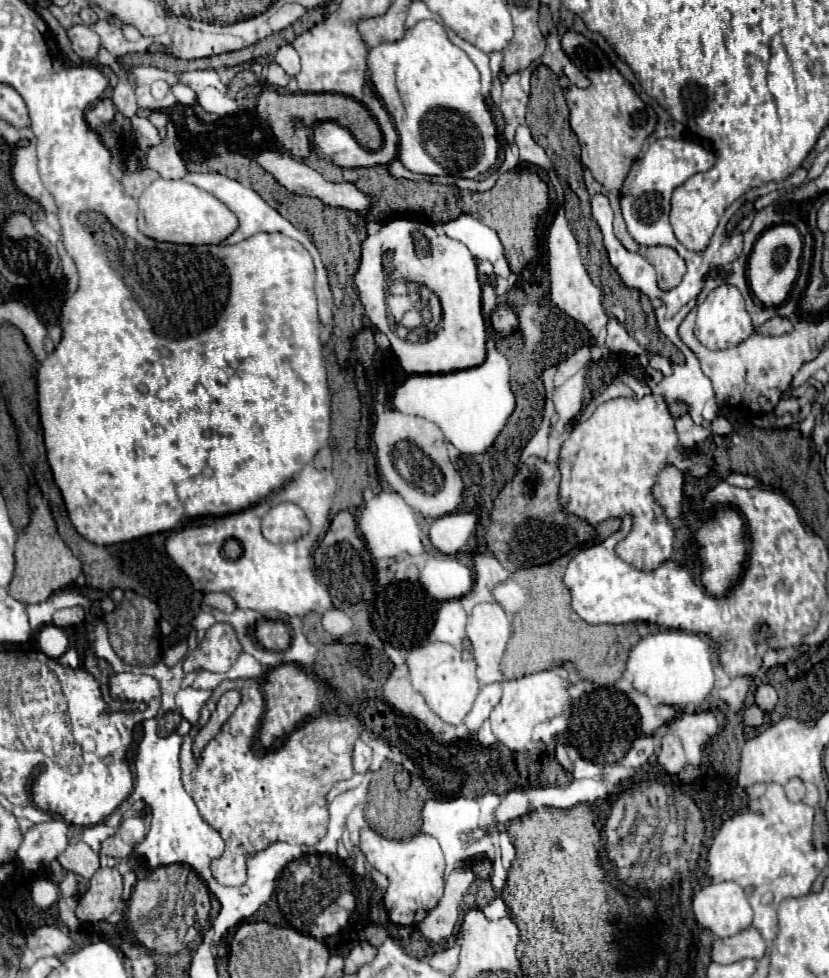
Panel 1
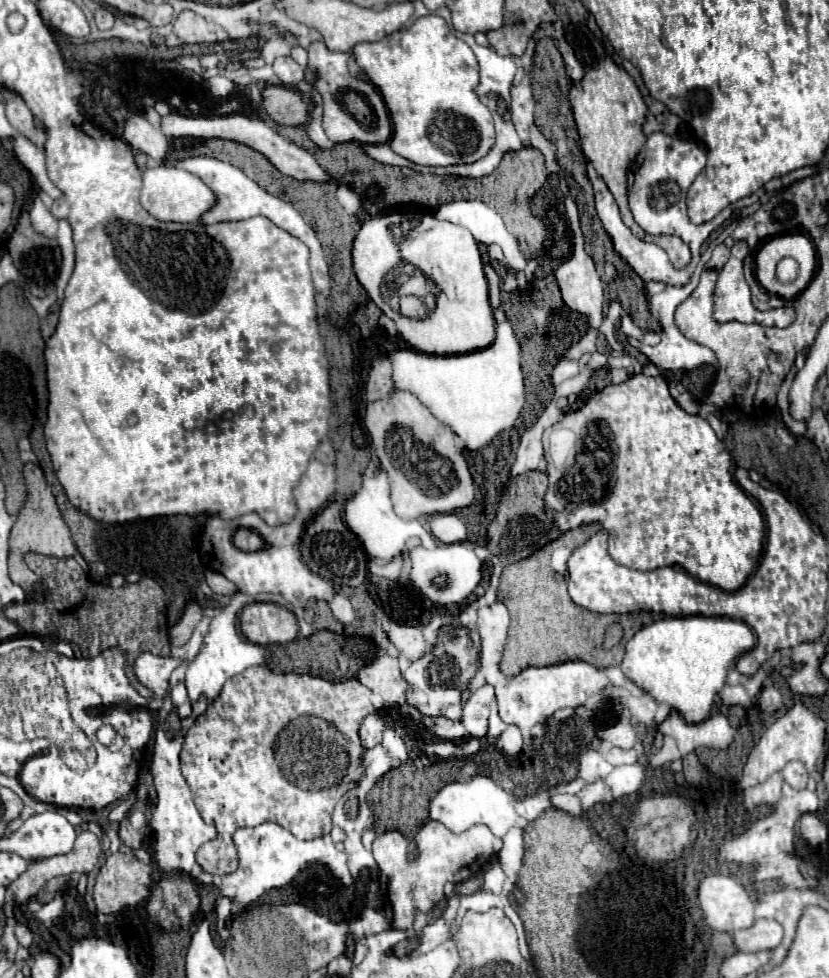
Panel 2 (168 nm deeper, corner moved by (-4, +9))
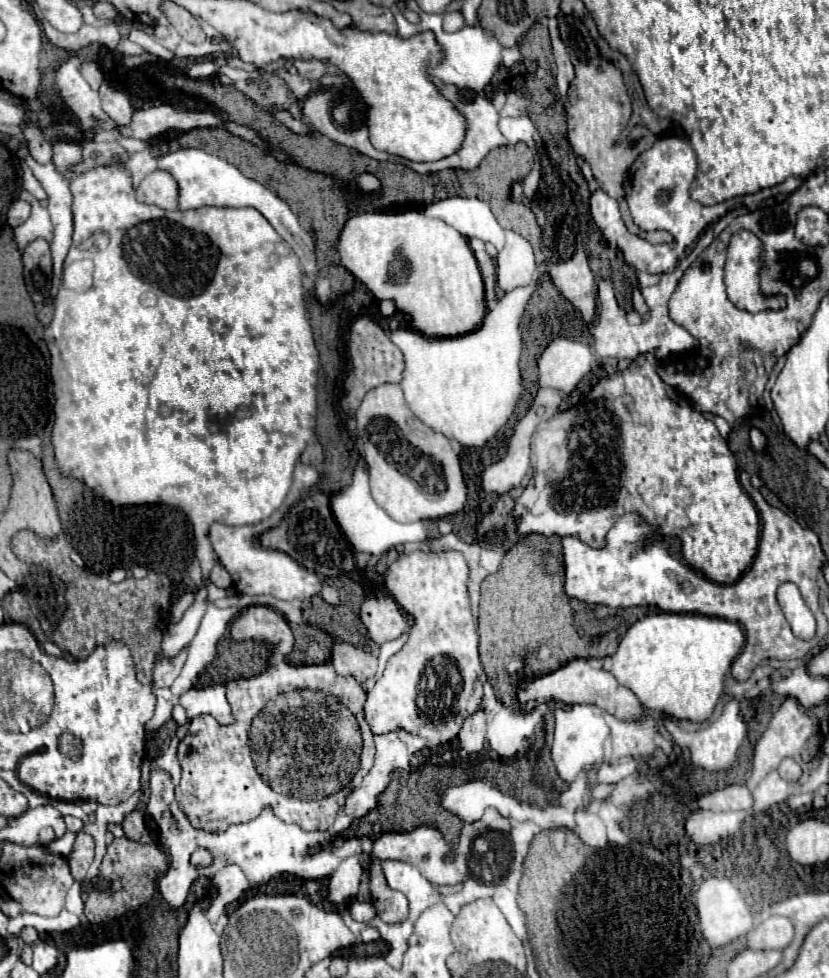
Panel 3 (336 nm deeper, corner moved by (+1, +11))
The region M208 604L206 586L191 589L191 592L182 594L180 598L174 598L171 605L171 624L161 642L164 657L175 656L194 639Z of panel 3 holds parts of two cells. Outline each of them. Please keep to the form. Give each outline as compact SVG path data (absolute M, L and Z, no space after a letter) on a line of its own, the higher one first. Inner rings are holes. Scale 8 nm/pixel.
M200 586L200 588L194 590L194 593L194 602L183 614L183 618L180 619L180 622L169 624L167 631L162 637L161 648L164 657L178 654L182 648L189 645L189 642L194 639L197 633L209 601L206 586Z
M191 589L191 592L186 592L182 594L180 598L176 596L171 605L171 623L180 622L180 619L183 618L183 614L186 613L186 610L195 599L194 590Z

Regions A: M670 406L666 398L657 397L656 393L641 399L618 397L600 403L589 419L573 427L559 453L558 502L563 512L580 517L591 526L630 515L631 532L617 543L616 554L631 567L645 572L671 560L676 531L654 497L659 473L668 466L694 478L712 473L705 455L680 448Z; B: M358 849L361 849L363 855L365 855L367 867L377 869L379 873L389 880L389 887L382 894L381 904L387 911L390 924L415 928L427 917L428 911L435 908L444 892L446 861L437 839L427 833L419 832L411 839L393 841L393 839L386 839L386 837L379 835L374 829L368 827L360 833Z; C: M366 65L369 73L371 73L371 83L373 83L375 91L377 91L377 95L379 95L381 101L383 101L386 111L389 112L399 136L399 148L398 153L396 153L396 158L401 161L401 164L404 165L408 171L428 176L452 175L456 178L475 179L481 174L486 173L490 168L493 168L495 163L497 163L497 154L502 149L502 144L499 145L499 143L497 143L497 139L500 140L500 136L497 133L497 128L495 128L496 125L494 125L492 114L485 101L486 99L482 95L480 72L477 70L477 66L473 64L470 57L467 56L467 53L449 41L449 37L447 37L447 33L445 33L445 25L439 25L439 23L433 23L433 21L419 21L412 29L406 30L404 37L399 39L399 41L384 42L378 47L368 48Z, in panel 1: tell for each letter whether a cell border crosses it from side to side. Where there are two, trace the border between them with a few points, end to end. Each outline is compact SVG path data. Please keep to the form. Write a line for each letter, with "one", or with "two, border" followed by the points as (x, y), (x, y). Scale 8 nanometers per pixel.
A: one
B: one
C: one

